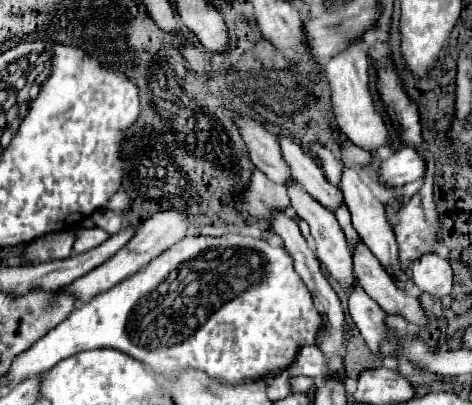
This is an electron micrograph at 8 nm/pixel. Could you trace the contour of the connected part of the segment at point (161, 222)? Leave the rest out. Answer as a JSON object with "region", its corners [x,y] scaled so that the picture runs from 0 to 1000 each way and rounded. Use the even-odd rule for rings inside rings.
{"region":[[[337,519],[333,528],[316,533],[316,538],[294,558],[290,578],[282,583],[282,598],[273,598],[273,607],[265,607],[265,617],[252,617],[231,647],[214,652],[206,667],[193,667],[189,677],[163,686],[163,696],[146,701],[138,716],[155,721],[155,731],[159,731],[167,746],[180,746],[180,741],[197,736],[201,726],[239,711],[244,701],[252,701],[252,696],[265,691],[269,681],[294,672],[303,657],[311,657],[324,637],[333,637],[337,627],[345,627],[358,607],[367,607],[371,598],[379,598],[383,588],[392,588],[400,558],[405,558],[405,548],[400,548],[400,528],[396,528],[396,523],[379,523],[379,519]]]}

